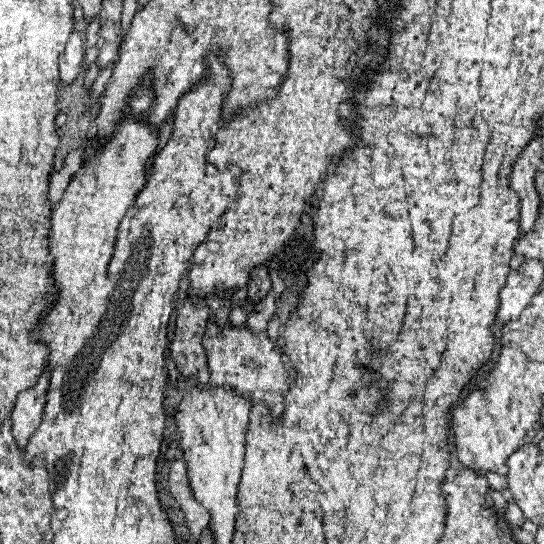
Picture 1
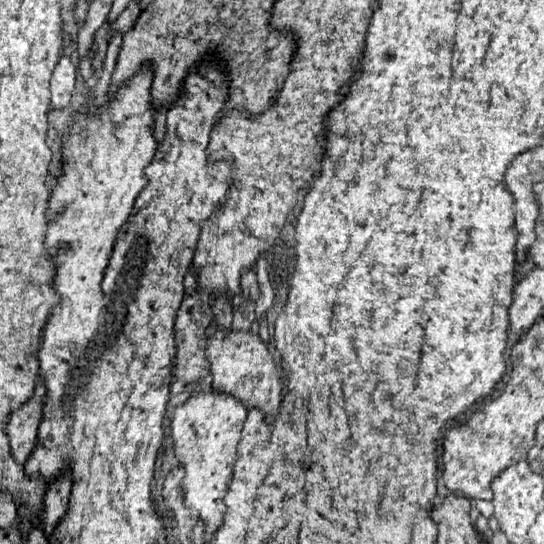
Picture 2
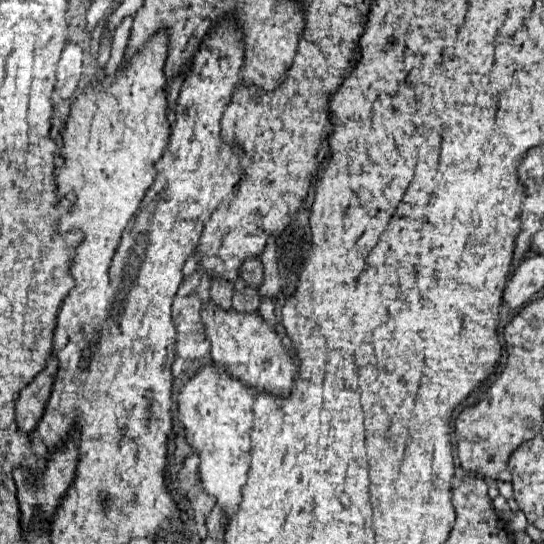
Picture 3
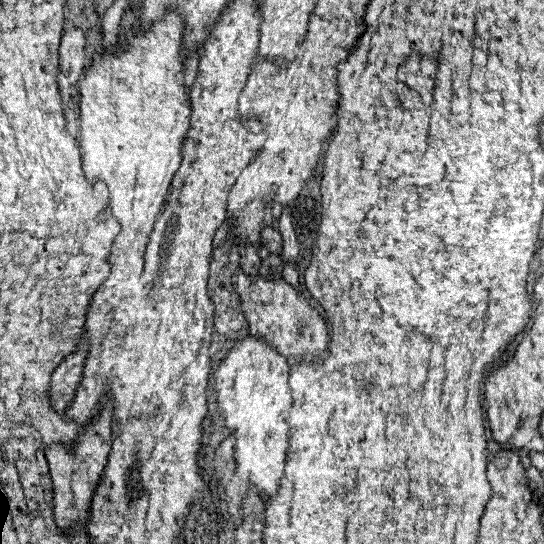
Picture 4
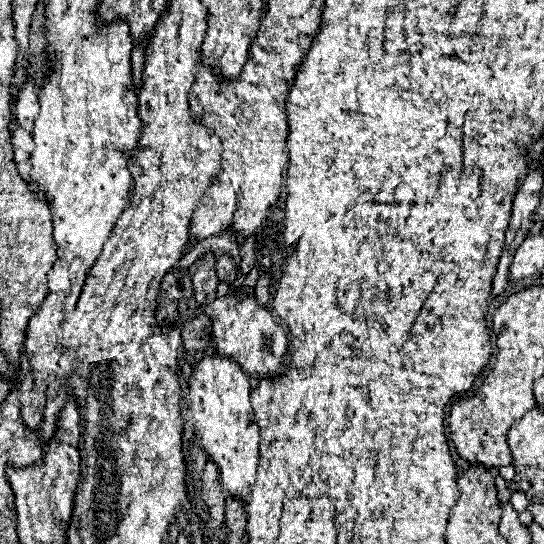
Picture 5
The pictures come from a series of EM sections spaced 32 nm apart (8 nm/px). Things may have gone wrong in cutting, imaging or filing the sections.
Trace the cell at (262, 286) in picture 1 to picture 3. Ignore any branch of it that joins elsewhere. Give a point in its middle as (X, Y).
(252, 272)

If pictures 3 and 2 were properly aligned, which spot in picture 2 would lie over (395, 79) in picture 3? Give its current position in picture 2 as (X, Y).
(388, 95)

